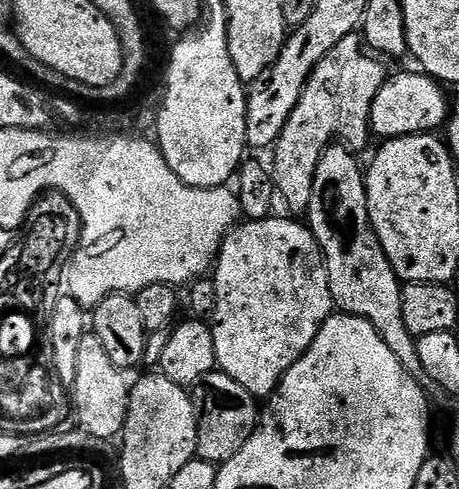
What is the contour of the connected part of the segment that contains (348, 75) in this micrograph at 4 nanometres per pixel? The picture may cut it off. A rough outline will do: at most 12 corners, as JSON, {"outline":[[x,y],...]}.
{"outline":[[356,33],[323,55],[271,147],[276,193],[308,211],[320,151],[361,152],[387,77]]}

